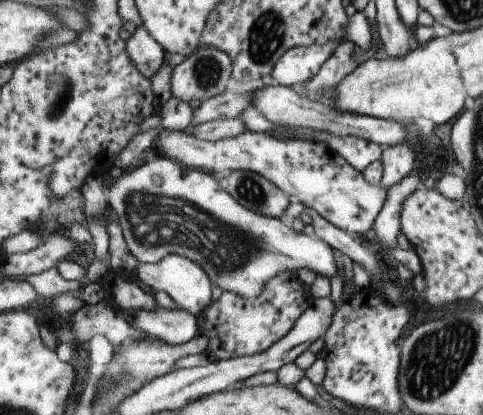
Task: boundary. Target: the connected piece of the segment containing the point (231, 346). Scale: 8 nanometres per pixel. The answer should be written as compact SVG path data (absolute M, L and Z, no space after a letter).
M296 273L278 274L262 294L242 298L234 292L222 292L221 297L210 304L198 316L199 341L208 342L206 354L212 361L225 361L263 353L295 328L296 321L314 304L311 287L301 284Z

